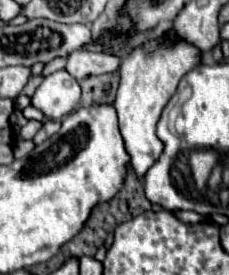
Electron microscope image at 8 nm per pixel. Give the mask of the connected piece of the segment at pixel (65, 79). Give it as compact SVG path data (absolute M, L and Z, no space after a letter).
M59 70L43 78L41 86L35 90L31 98L31 104L39 108L45 116L61 120L63 116L75 110L79 98L81 98L79 82L67 70Z

